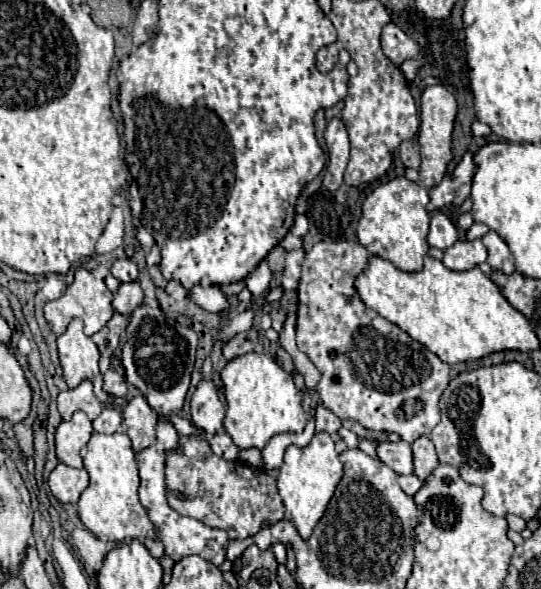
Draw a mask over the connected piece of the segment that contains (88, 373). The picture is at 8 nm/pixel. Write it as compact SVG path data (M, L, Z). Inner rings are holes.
M73 318L67 332L57 338L57 348L63 378L69 388L75 388L89 378L93 382L94 393L101 402L120 405L130 400L129 395L115 398L103 391L103 376L99 372L99 350L95 342L83 334L83 322L79 318Z

